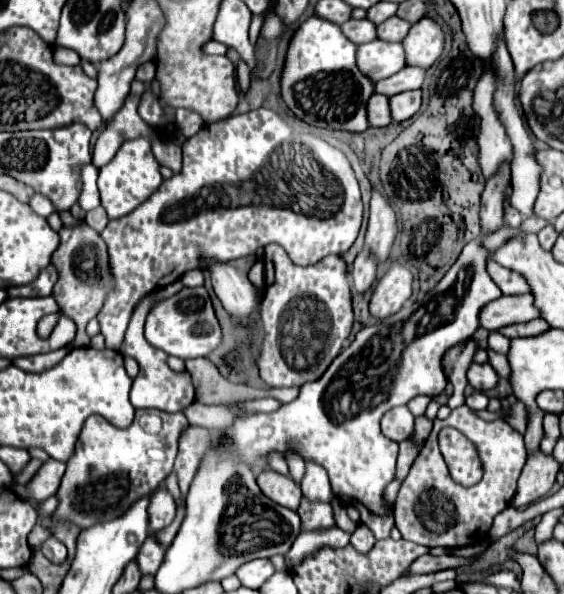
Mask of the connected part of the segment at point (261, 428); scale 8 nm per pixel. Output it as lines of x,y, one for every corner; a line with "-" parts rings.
484,235
470,241
456,263
450,267
450,271
440,279
440,283
428,291
420,305
402,307
396,315
364,327
352,345
342,349
342,353
332,361
332,365
326,369
324,377
320,377
314,383
302,385
298,399
286,405
282,405
278,411
272,413
248,413
242,417
236,417
236,421
220,429
220,435
214,435
212,447
218,447
222,439
230,441
230,447
222,453
224,461
236,461
244,463
254,473
262,473
268,469
268,455
280,453
286,457
290,451
304,457
304,461
312,461
322,465
328,471
330,485
334,495
344,505
354,505
360,511
360,523
366,525
376,539
388,539
390,531
394,527
394,515
392,509
384,501
384,489
396,475
396,459
398,459
398,443
386,439
380,431
380,419
382,415
398,405
406,405
410,399
418,395
432,395
436,397
448,383
442,367
444,353
452,347
456,347
462,341
472,339
476,329
480,327
480,309
502,295
498,285
488,277
486,265
490,259
490,251
482,245

